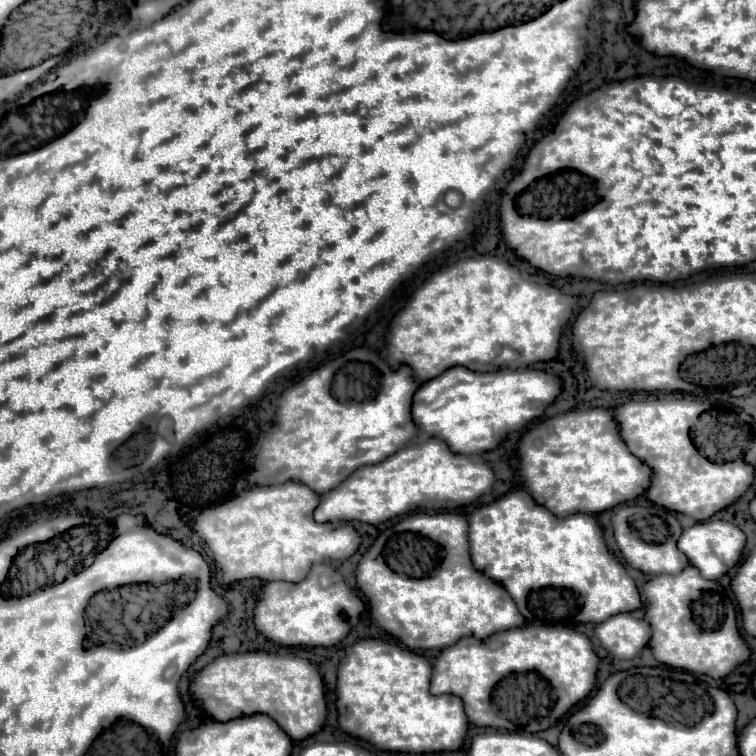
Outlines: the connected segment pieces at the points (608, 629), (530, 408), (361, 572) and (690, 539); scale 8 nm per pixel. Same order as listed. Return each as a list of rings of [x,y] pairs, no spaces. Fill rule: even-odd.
[[[618,613],[596,625],[596,635],[612,655],[634,659],[646,647],[652,631],[646,619],[638,619],[632,613]]]
[[[452,367],[440,377],[420,385],[412,405],[412,419],[432,437],[448,441],[454,453],[482,453],[496,449],[512,431],[542,417],[562,393],[562,381],[540,369],[498,369],[476,373],[466,367]]]
[[[416,513],[396,523],[390,531],[376,537],[374,545],[362,555],[356,581],[360,591],[370,601],[372,621],[386,633],[398,637],[408,649],[444,649],[462,637],[484,639],[492,633],[522,627],[526,619],[506,589],[474,569],[468,549],[468,521],[460,513]]]
[[[702,521],[702,523],[696,523],[690,529],[684,529],[682,537],[678,539],[678,549],[708,579],[720,579],[720,577],[728,575],[740,563],[744,545],[746,545],[744,531],[740,527],[728,523],[728,521]]]

